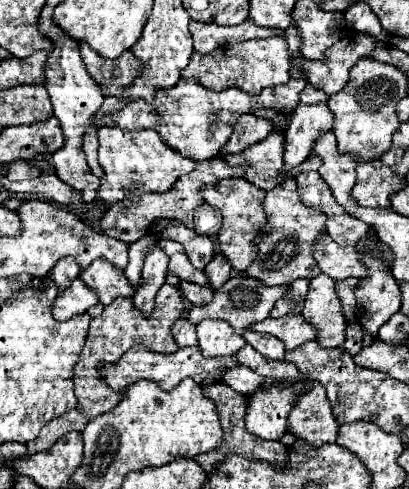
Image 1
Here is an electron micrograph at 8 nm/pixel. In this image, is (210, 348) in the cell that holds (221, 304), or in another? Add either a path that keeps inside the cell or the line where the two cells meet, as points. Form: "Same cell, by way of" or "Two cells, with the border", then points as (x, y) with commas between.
Two cells, with the border (196, 325), (199, 325), (203, 320), (206, 319), (226, 320), (229, 324), (231, 324), (233, 328), (235, 328), (236, 331), (241, 332)

